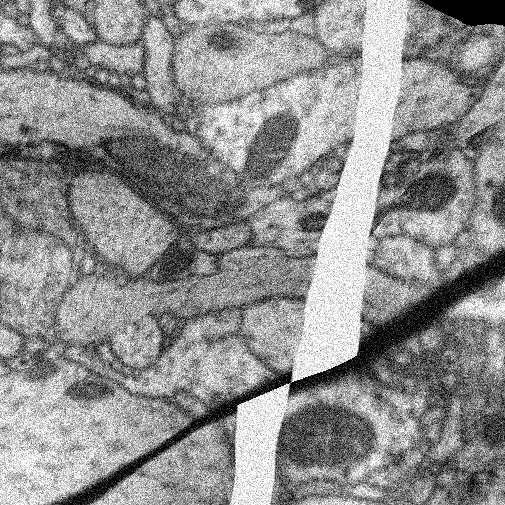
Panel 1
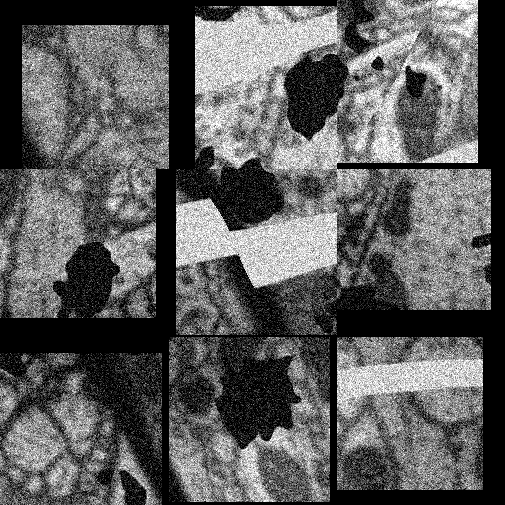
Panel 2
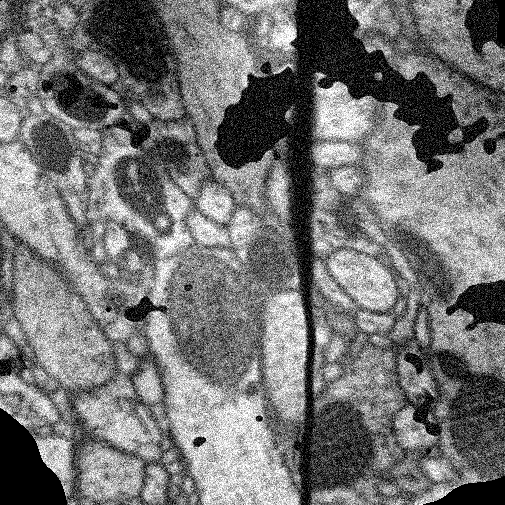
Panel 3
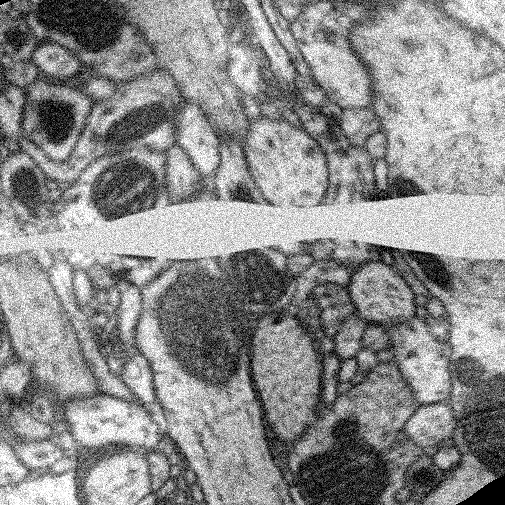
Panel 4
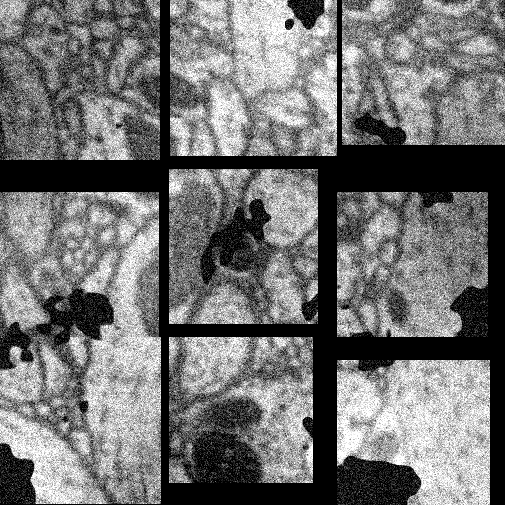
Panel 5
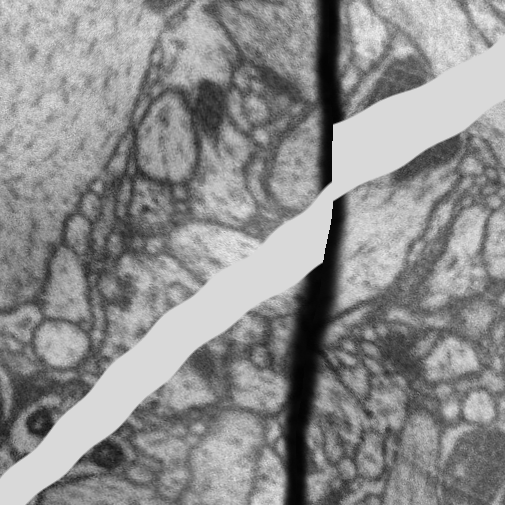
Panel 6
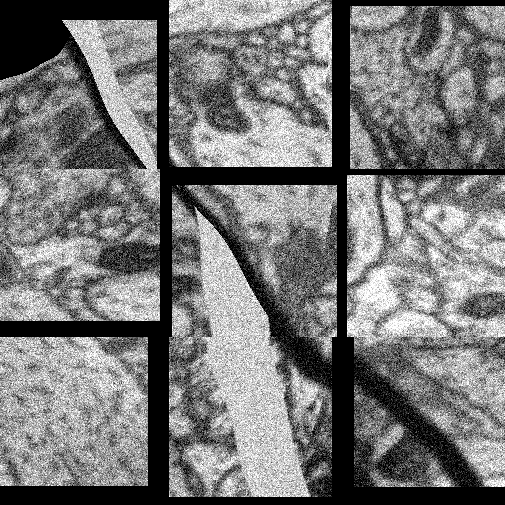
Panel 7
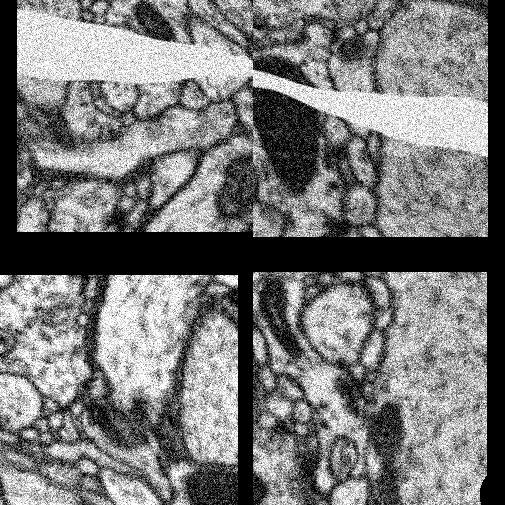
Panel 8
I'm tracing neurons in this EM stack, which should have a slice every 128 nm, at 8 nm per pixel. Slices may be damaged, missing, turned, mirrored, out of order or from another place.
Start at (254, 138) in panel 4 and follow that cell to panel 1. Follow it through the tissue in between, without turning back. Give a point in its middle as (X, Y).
(293, 337)

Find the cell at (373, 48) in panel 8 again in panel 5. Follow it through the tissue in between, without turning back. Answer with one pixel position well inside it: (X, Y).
(414, 89)

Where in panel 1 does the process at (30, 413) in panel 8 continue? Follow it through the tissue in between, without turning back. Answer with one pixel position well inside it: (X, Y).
(118, 16)

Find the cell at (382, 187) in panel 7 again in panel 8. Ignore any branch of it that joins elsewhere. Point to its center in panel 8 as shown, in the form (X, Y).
(172, 171)

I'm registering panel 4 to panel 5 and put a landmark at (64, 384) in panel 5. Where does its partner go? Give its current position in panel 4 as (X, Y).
(164, 455)

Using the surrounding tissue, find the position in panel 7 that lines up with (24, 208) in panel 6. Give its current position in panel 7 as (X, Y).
(115, 435)

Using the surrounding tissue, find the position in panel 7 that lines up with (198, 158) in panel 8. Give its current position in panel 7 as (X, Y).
(384, 256)

